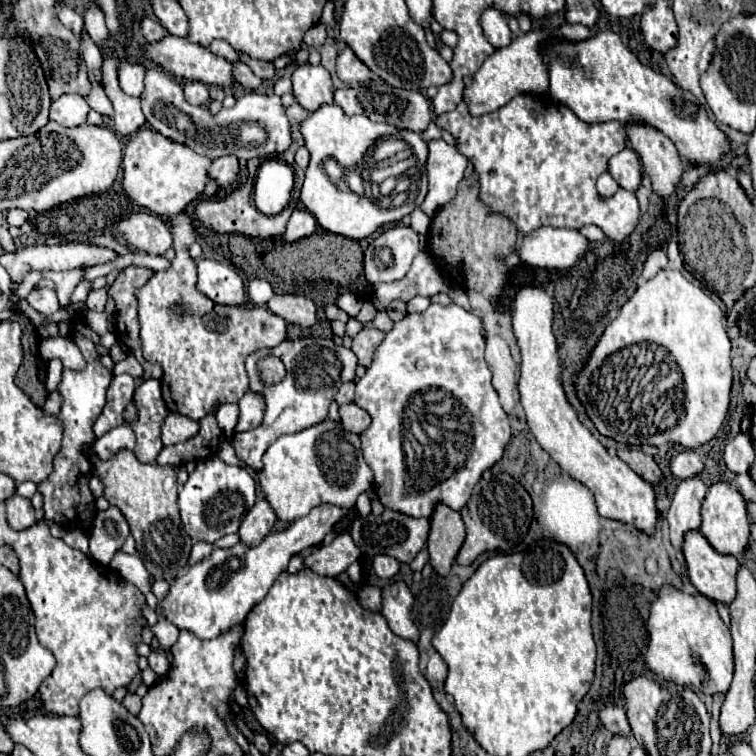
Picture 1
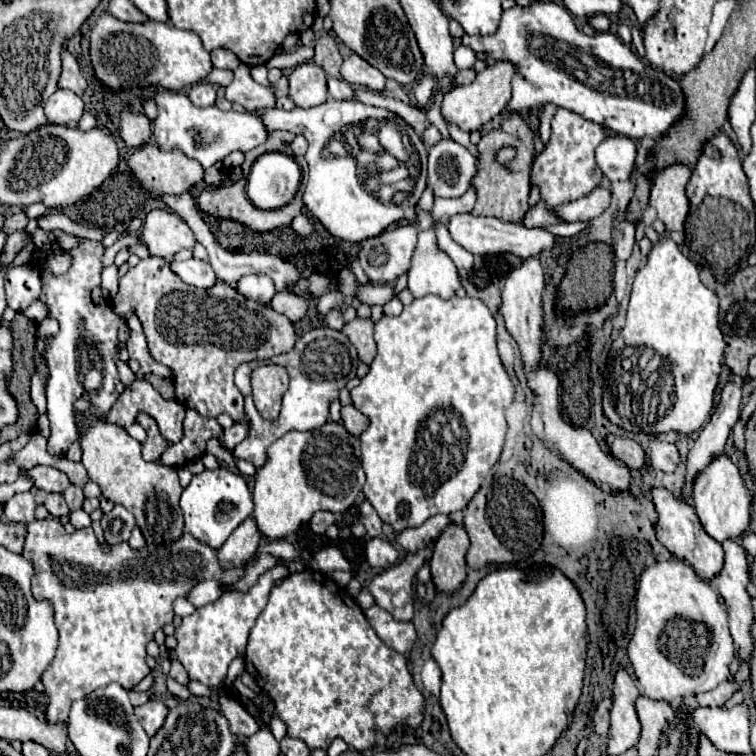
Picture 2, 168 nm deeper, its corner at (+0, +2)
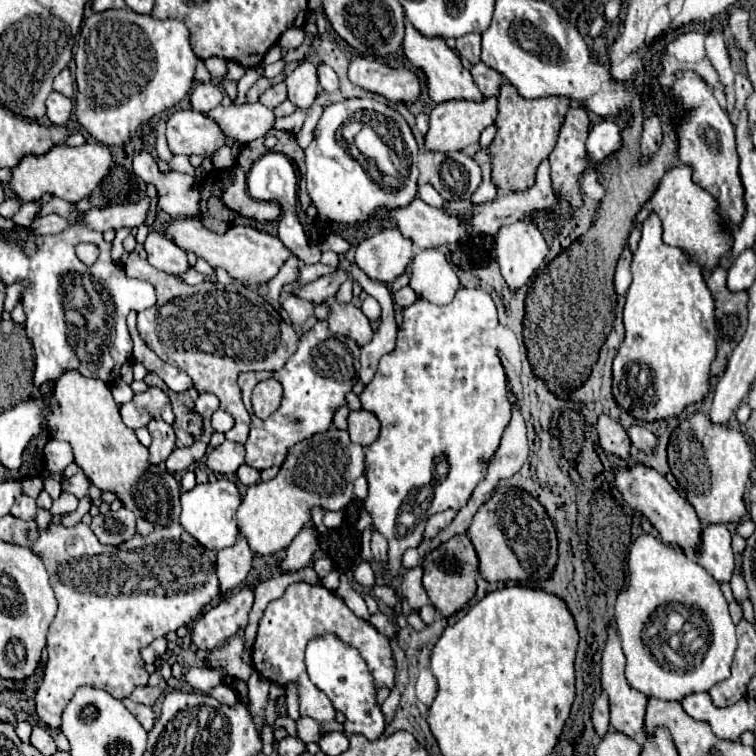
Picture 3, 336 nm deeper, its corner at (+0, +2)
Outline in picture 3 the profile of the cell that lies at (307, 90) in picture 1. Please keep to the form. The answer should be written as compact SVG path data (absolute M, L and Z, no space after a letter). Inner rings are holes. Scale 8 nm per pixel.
M301 62L287 78L285 86L289 92L289 100L297 106L307 110L309 104L319 96L319 80L317 80L317 66L311 62Z

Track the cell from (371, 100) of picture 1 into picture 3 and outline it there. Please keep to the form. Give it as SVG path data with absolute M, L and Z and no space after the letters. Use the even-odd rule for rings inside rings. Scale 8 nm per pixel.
M321 64L317 68L317 72L319 72L319 84L321 84L321 88L329 96L337 96L337 92L339 92L339 78L337 78L337 74L329 66L325 66L325 64Z

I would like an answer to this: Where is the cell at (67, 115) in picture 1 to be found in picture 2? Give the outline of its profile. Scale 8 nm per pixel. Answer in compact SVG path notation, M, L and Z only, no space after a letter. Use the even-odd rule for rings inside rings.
M57 88L55 94L45 102L45 116L51 124L63 126L77 126L83 114L83 100L69 90Z

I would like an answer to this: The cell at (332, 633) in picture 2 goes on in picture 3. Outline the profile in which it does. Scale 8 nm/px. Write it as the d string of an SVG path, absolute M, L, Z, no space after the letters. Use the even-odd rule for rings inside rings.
M295 582L295 584L287 586L287 590L281 598L271 600L259 620L259 630L257 630L257 638L253 642L253 654L251 654L253 668L263 680L269 680L269 682L285 686L285 688L289 684L297 686L299 712L301 712L301 716L309 716L319 724L321 736L325 736L329 732L345 730L343 724L339 724L335 720L337 710L333 708L333 704L329 704L329 698L325 696L325 692L321 692L319 688L313 688L313 682L309 680L307 668L305 668L305 648L307 648L309 640L313 640L313 636L325 636L325 632L333 632L345 644L349 644L361 652L361 658L367 662L377 688L387 686L389 690L393 690L395 658L393 658L389 640L385 636L381 636L369 622L355 616L347 608L347 604L333 590L327 590L323 584Z

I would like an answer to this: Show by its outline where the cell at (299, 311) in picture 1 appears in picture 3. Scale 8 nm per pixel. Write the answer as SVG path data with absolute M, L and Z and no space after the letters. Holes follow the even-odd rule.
M289 296L287 300L283 300L281 306L287 312L289 320L293 324L299 324L299 326L313 314L313 304L311 302L305 302L305 300L297 298L297 296Z

